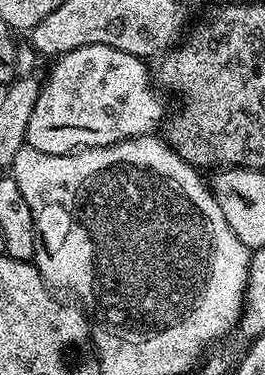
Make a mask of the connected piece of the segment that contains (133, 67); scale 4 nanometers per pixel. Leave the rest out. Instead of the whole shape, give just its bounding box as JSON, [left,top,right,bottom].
[25,43,168,155]

